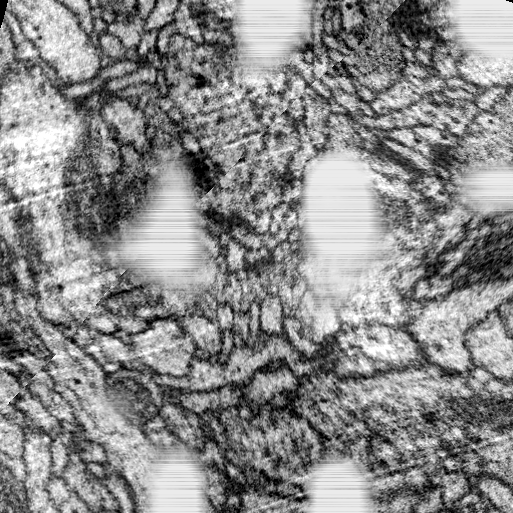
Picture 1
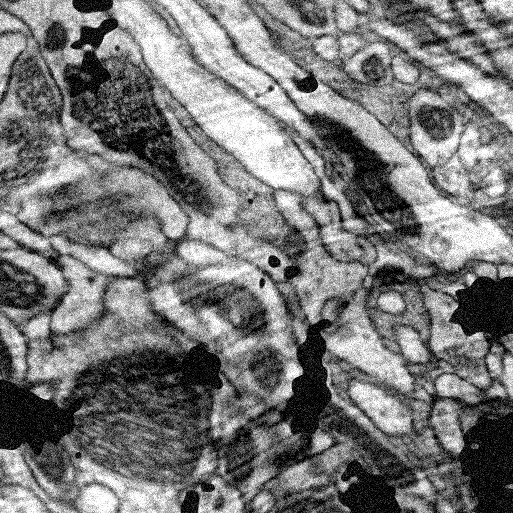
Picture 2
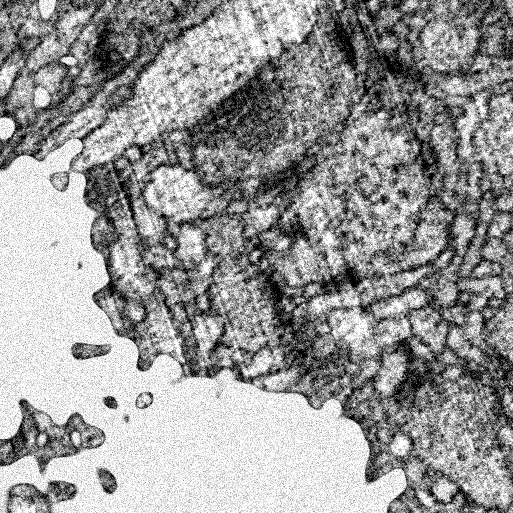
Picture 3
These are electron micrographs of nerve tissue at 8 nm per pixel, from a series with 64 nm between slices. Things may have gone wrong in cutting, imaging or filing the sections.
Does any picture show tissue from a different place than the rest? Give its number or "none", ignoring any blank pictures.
2

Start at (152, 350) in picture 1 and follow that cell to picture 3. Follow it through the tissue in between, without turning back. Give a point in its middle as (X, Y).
(172, 192)

